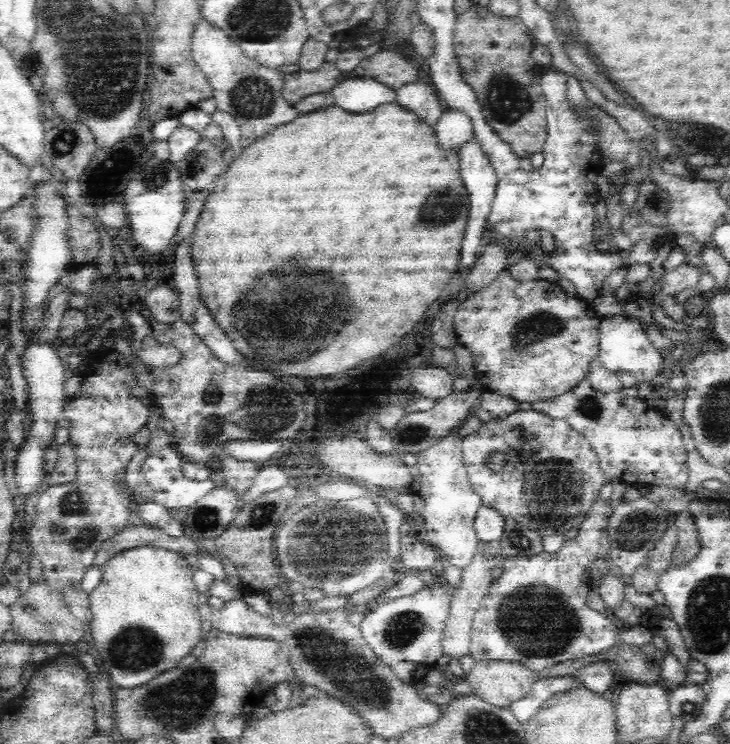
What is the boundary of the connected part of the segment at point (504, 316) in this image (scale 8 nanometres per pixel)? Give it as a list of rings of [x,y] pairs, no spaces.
[[[502,270],[496,279],[488,284],[486,288],[474,292],[474,294],[468,295],[464,301],[459,303],[454,320],[454,330],[457,334],[457,341],[464,348],[468,348],[473,357],[473,368],[475,370],[475,378],[477,382],[490,393],[498,394],[500,396],[506,396],[512,400],[520,402],[540,402],[542,400],[548,400],[556,398],[565,392],[570,392],[572,388],[576,388],[577,384],[580,384],[580,380],[587,378],[591,371],[590,364],[598,358],[600,354],[600,341],[598,341],[598,334],[600,328],[601,317],[596,314],[591,302],[578,297],[568,296],[564,289],[555,282],[550,275],[544,275],[538,281],[525,281],[520,282],[512,279],[510,273],[507,270]]]

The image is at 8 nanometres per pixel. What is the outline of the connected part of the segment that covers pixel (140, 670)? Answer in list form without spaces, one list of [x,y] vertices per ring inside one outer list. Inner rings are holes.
[[[140,545],[115,554],[102,566],[102,582],[89,594],[92,612],[90,632],[101,671],[115,689],[146,685],[178,664],[204,640],[199,614],[201,594],[192,581],[190,563],[179,552],[156,545]]]

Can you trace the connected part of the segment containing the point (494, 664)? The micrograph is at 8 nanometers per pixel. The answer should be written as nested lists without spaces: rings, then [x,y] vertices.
[[[476,661],[476,665],[466,674],[466,681],[472,687],[473,694],[484,702],[498,708],[509,708],[512,703],[526,697],[539,680],[538,673],[525,668],[516,662],[509,661]]]

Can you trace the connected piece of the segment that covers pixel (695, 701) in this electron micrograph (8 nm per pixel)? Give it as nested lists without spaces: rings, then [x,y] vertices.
[[[689,683],[670,690],[669,711],[676,720],[687,723],[697,718],[705,700],[702,686]]]

